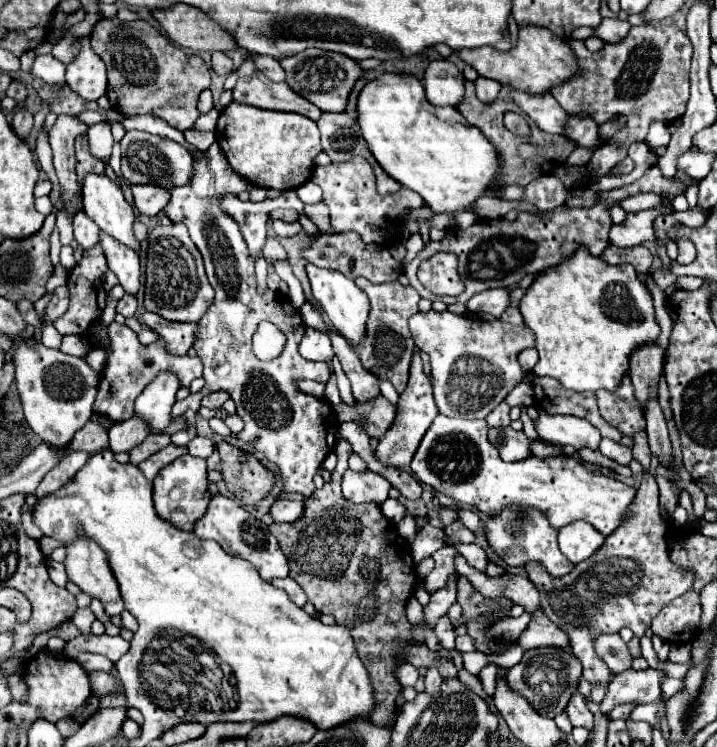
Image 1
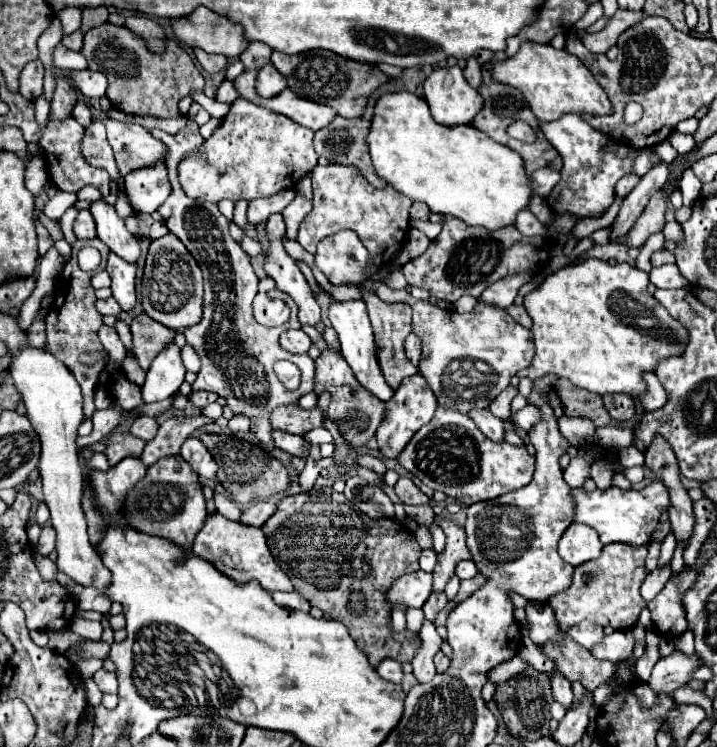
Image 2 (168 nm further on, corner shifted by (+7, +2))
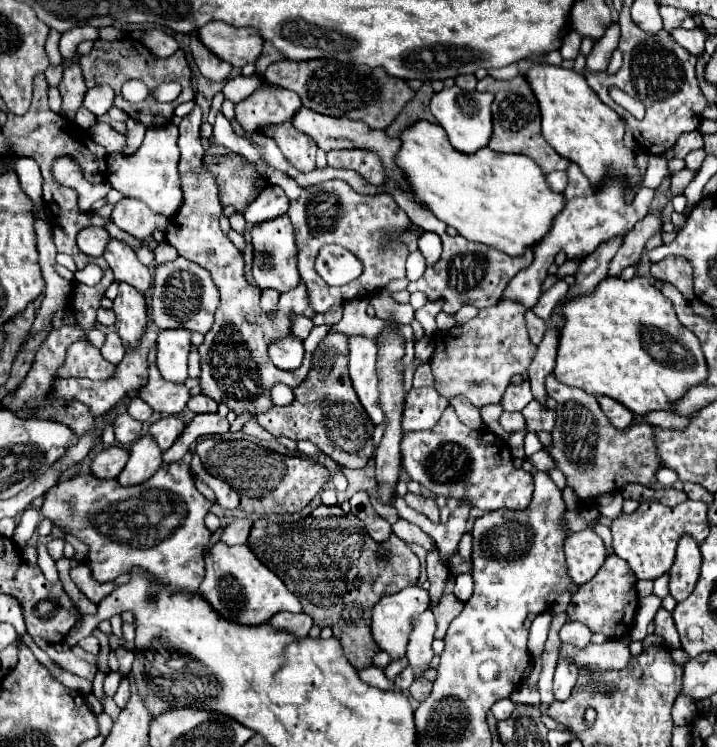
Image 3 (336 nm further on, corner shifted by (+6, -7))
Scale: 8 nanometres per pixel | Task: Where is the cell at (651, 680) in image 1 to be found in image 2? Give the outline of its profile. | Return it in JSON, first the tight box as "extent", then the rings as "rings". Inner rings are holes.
{"extent":[648,651,700,693],"rings":[[[674,651],[668,657],[660,657],[658,663],[652,669],[652,675],[648,679],[648,685],[656,693],[670,693],[676,687],[682,687],[688,683],[690,673],[700,665],[698,657],[684,655],[682,651]]]}

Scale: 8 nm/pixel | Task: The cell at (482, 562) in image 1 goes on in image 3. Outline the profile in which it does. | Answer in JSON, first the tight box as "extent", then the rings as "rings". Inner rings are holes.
{"extent":[453,574,474,602],"rings":[[[459,574],[455,577],[453,593],[461,602],[467,602],[471,598],[474,589],[474,580],[470,574]]]}

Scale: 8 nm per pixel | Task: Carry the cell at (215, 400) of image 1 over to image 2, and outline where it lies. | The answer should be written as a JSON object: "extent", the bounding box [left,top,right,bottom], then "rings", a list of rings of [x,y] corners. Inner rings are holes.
{"extent":[190,391,218,409],"rings":[[[194,391],[194,393],[190,395],[192,405],[198,407],[198,409],[204,409],[206,405],[214,403],[216,399],[218,399],[218,395],[216,395],[216,393],[210,393],[210,391]]]}

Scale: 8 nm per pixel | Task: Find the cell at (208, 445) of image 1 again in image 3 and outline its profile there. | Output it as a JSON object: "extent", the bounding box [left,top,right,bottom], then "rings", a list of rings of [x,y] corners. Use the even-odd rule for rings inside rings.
{"extent":[191,454,239,510],"rings":[[[193,454],[193,462],[191,462],[191,470],[215,492],[215,502],[221,506],[221,508],[227,508],[227,510],[235,510],[239,506],[239,494],[235,490],[231,490],[231,486],[227,486],[223,480],[219,478],[213,478],[209,476],[203,466],[201,466],[201,460],[197,458],[197,454]]]}

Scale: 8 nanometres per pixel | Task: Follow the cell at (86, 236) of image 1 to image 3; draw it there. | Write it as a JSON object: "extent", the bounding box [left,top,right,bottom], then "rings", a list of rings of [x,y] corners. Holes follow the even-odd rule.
{"extent":[77,226,111,256],"rings":[[[87,226],[79,232],[77,236],[77,246],[83,254],[87,256],[103,256],[103,250],[107,246],[107,242],[111,240],[109,232],[105,228],[97,228],[97,226]]]}

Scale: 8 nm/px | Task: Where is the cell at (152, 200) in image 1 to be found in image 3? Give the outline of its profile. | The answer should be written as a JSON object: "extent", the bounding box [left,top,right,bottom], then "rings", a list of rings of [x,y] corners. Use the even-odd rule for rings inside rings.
{"extent":[107,124,181,218],"rings":[[[165,124],[165,126],[149,126],[145,140],[135,156],[119,156],[111,154],[107,158],[109,166],[109,182],[113,184],[115,190],[123,192],[127,198],[137,198],[145,202],[151,210],[173,218],[181,206],[181,182],[179,182],[179,128],[175,124]]]}

